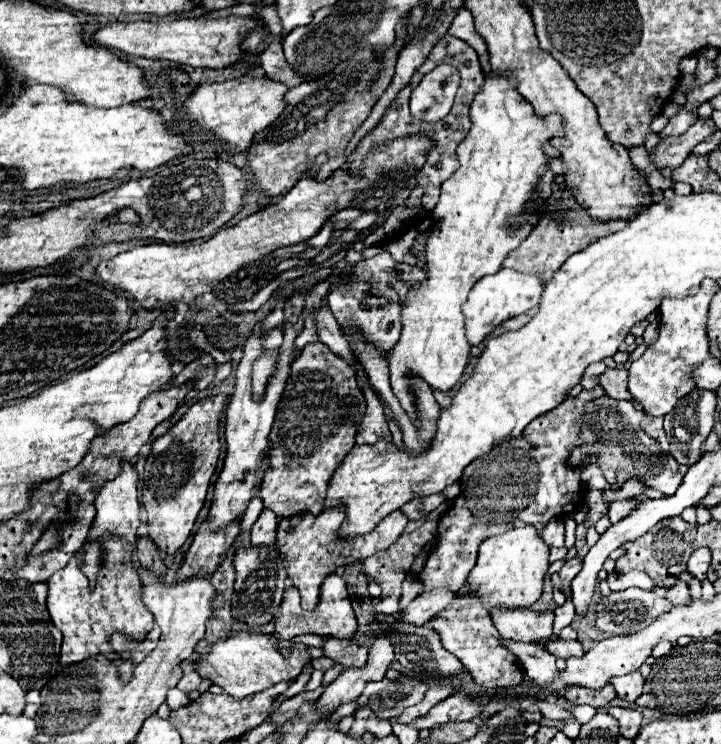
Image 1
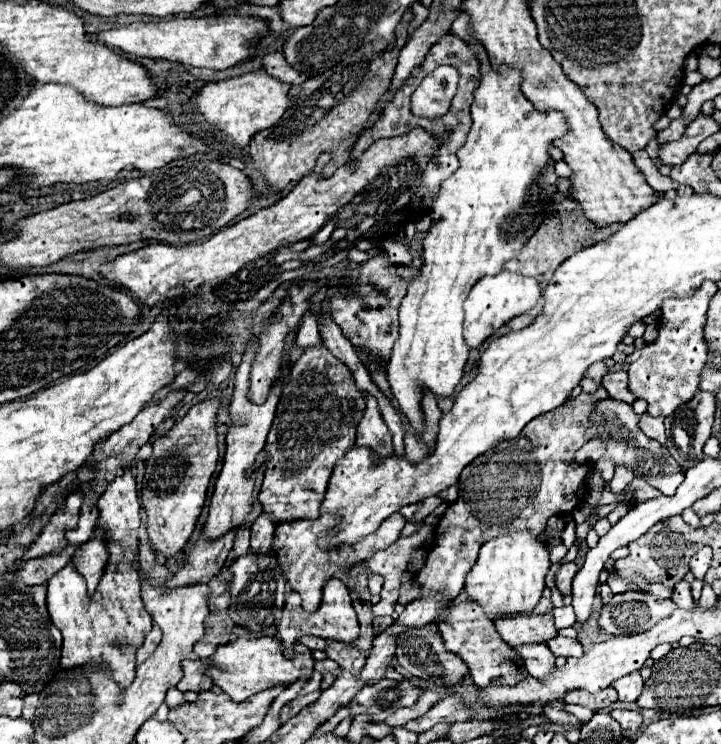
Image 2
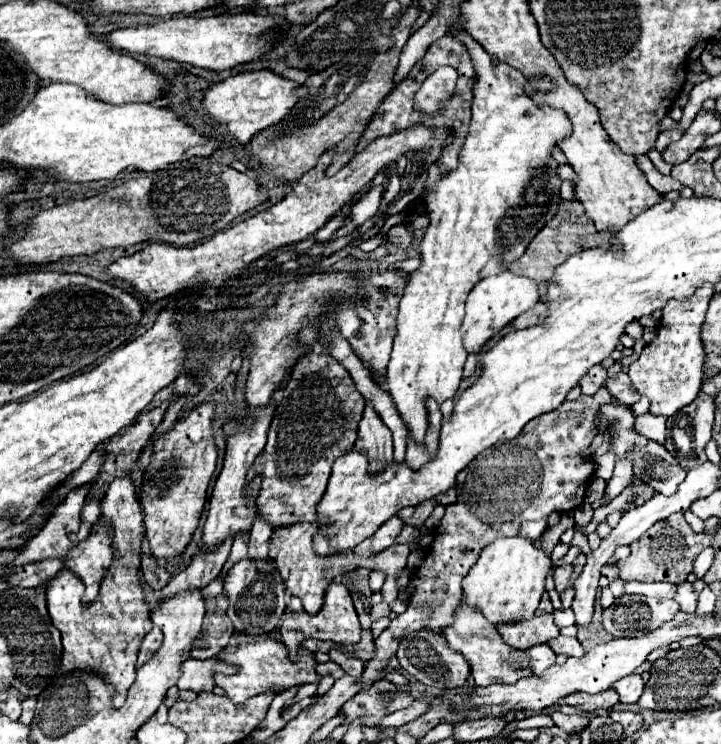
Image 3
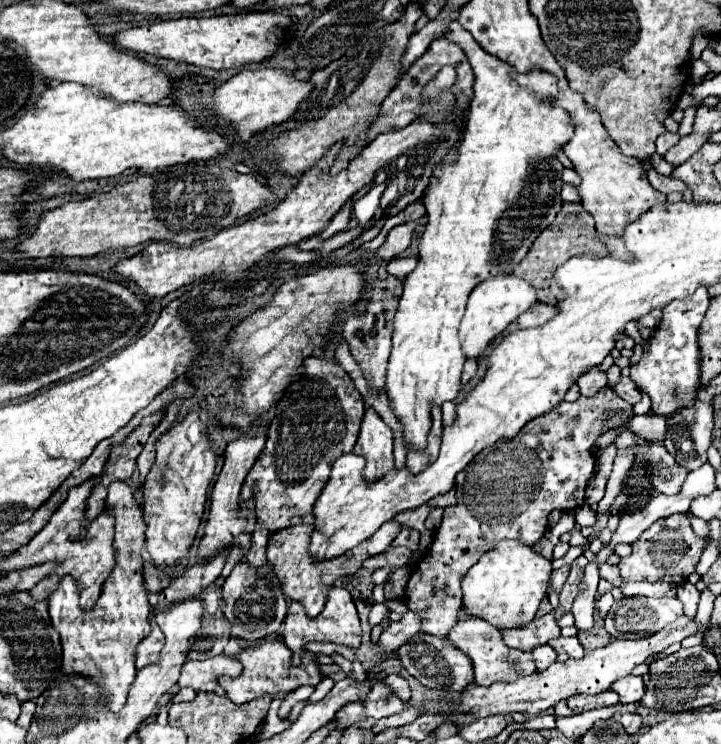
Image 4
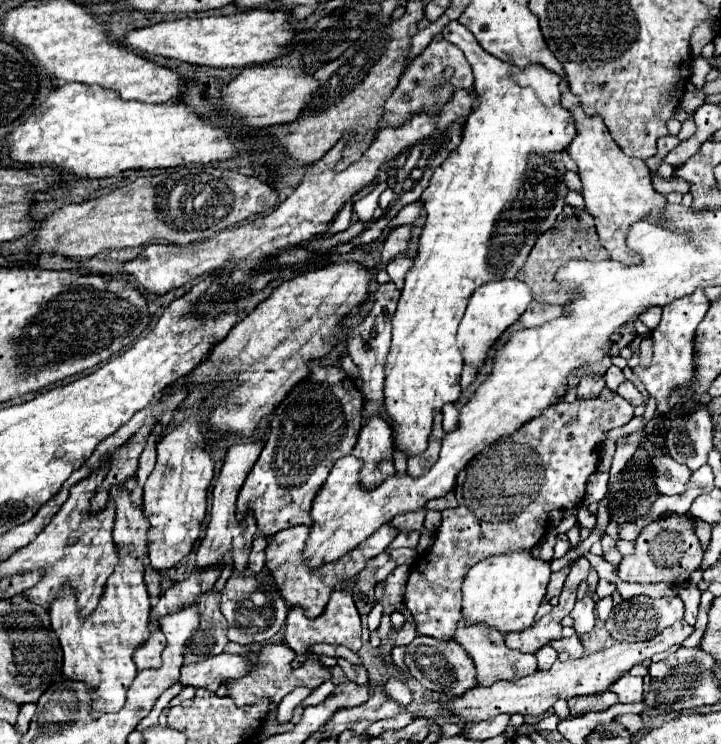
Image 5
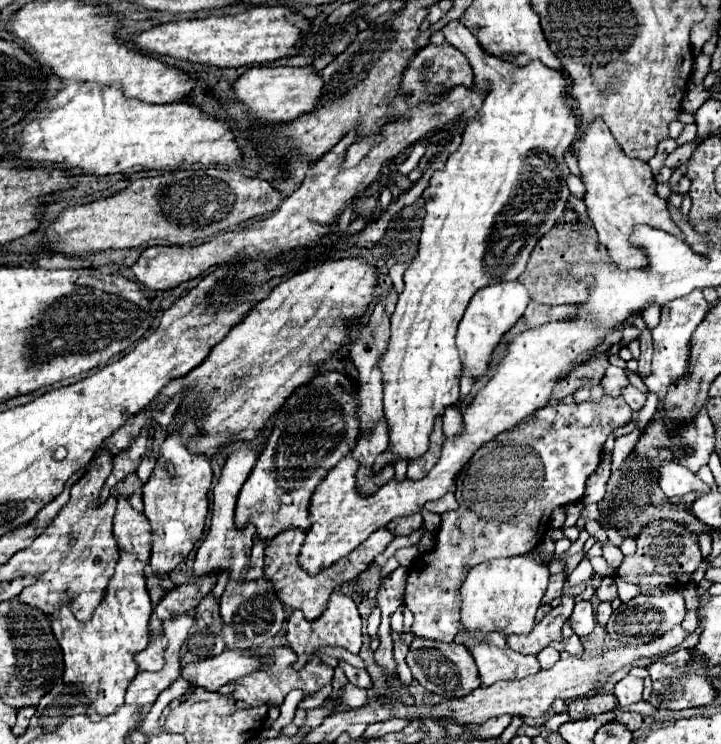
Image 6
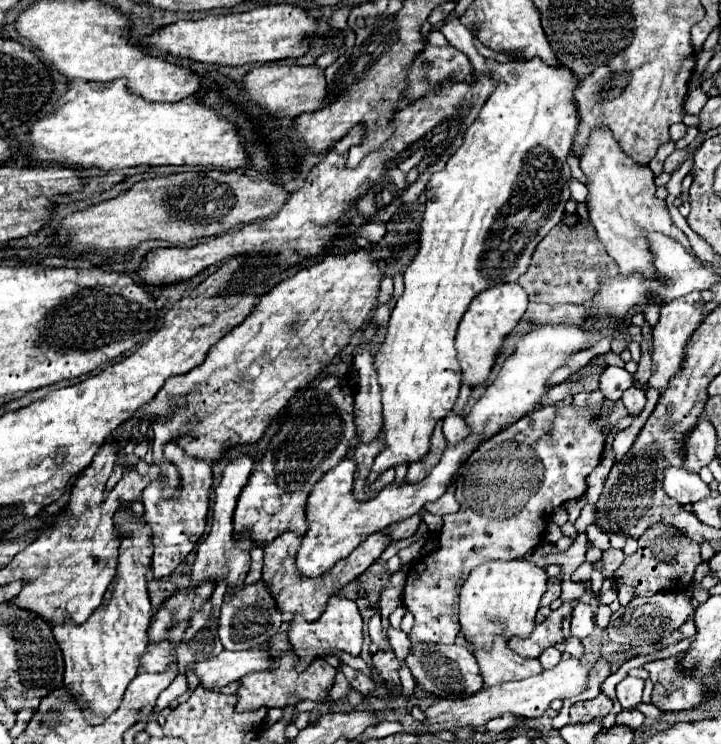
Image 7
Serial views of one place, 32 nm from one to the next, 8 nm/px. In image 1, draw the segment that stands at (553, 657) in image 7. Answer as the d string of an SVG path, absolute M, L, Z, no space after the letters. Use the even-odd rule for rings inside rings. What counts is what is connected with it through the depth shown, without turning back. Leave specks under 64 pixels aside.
M502 640L502 644L518 656L530 680L536 680L540 684L552 684L552 676L556 676L558 672L556 658L542 644L514 644L508 640Z

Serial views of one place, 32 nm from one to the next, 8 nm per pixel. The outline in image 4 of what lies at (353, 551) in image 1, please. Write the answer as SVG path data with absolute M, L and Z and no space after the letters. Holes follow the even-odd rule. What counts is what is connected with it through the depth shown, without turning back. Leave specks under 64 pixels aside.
M390 520L388 524L382 524L380 526L380 544L358 544L354 550L346 552L344 556L338 556L334 560L324 560L324 562L314 562L310 556L308 556L308 544L310 544L310 534L312 534L312 528L314 526L308 526L308 524L298 524L298 526L292 526L292 528L284 528L280 532L274 532L268 540L268 548L266 548L266 556L268 556L268 562L272 564L278 580L280 580L280 586L284 588L284 596L290 598L290 600L296 600L300 602L304 608L306 608L306 614L310 618L318 616L320 610L324 610L324 604L328 600L328 592L332 588L332 584L336 584L338 578L346 578L346 576L352 576L356 574L360 568L362 568L362 562L370 556L376 556L384 550L390 548L392 540L398 536L400 528L396 528L396 522Z

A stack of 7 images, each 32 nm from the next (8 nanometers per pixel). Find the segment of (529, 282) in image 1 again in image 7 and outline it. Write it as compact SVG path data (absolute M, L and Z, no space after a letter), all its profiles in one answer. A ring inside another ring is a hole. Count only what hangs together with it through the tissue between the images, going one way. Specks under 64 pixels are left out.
M516 282L498 284L496 288L488 288L484 292L480 292L480 296L476 296L476 300L472 300L466 314L462 316L462 322L460 322L458 334L456 334L456 352L458 352L460 370L462 370L462 382L466 386L476 388L488 380L490 370L496 362L496 356L500 354L500 350L504 346L504 338L516 328L516 324L524 316L528 302L530 300L528 300L524 288Z

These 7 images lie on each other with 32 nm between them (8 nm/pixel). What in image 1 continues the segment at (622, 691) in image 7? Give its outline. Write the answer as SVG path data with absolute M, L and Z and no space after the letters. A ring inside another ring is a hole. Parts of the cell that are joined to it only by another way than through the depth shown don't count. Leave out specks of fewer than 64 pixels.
M632 672L628 676L618 676L616 680L612 680L612 686L616 688L616 692L622 700L634 702L642 694L644 678L640 676L640 672Z

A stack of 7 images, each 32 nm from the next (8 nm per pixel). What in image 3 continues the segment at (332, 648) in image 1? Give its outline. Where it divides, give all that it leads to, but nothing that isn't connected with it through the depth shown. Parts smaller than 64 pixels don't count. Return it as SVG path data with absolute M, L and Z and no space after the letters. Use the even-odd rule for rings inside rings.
M332 650L332 652L330 652L330 660L336 662L346 674L350 674L350 676L354 676L354 678L360 678L362 672L364 672L364 662L362 662L360 658L356 658L354 654L348 656L348 654L342 652L342 650Z

